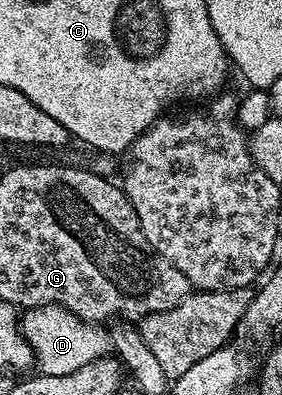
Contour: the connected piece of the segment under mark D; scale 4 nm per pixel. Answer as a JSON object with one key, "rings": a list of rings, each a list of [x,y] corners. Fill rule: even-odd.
{"rings":[[[59,304],[27,309],[21,315],[19,328],[33,348],[37,371],[44,375],[74,374],[95,360],[103,359],[114,348],[105,327],[82,320]]]}

